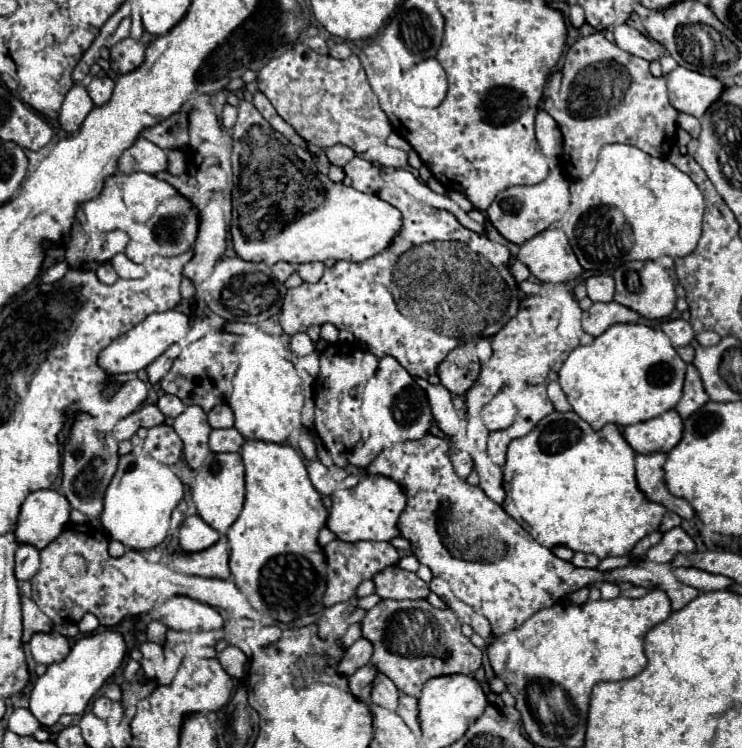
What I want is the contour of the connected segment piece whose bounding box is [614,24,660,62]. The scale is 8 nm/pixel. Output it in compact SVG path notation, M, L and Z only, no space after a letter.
M628 24L614 26L614 38L616 38L616 44L632 56L638 56L646 62L654 62L660 58L652 40L648 40L642 32L638 32L636 28L632 28Z

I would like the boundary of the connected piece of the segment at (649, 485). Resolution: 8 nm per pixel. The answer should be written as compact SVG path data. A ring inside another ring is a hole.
M656 452L656 454L636 454L634 460L634 470L636 470L636 486L642 492L642 496L650 502L658 502L662 504L666 510L672 508L674 514L678 514L680 518L688 520L694 516L692 506L682 500L672 496L664 482L662 482L662 464L664 464L666 456Z

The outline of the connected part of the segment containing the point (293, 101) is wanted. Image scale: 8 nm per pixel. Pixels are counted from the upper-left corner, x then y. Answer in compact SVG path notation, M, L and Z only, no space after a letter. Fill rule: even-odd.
M296 42L292 48L282 52L278 58L272 58L260 72L258 72L258 90L266 94L278 116L290 124L296 134L306 144L316 144L320 148L328 148L334 144L344 144L356 154L366 154L372 146L384 144L390 136L392 128L388 118L378 106L378 98L374 96L366 72L358 60L358 56L350 56L346 60L334 60L330 56L316 54L306 42Z

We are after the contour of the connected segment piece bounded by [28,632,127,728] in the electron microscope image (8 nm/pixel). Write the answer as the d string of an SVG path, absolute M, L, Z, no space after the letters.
M114 632L92 634L78 640L66 658L52 662L48 670L36 678L28 696L30 714L38 720L42 728L54 726L62 714L82 714L100 686L118 670L126 650L125 641Z

